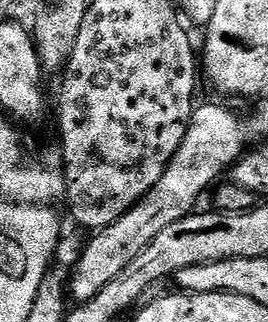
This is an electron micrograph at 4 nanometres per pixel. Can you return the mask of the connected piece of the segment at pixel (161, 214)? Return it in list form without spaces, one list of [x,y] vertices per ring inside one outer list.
[[[205,103],[201,107],[200,104],[189,121],[183,145],[179,145],[175,157],[171,157],[163,177],[155,181],[155,189],[148,191],[134,207],[123,213],[119,221],[100,228],[94,234],[97,236],[89,244],[84,244],[71,280],[72,298],[77,303],[85,303],[95,297],[95,293],[99,293],[103,285],[115,281],[115,277],[119,277],[119,273],[123,273],[123,269],[127,269],[127,265],[131,265],[131,261],[135,261],[135,257],[139,257],[139,253],[143,253],[143,249],[147,249],[147,245],[151,245],[151,241],[167,229],[167,225],[175,225],[175,221],[190,214],[196,208],[193,206],[197,198],[205,190],[208,192],[222,178],[220,175],[224,171],[226,174],[241,158],[246,150],[245,130],[248,127],[247,120],[240,119],[225,107],[216,107],[213,103]]]

